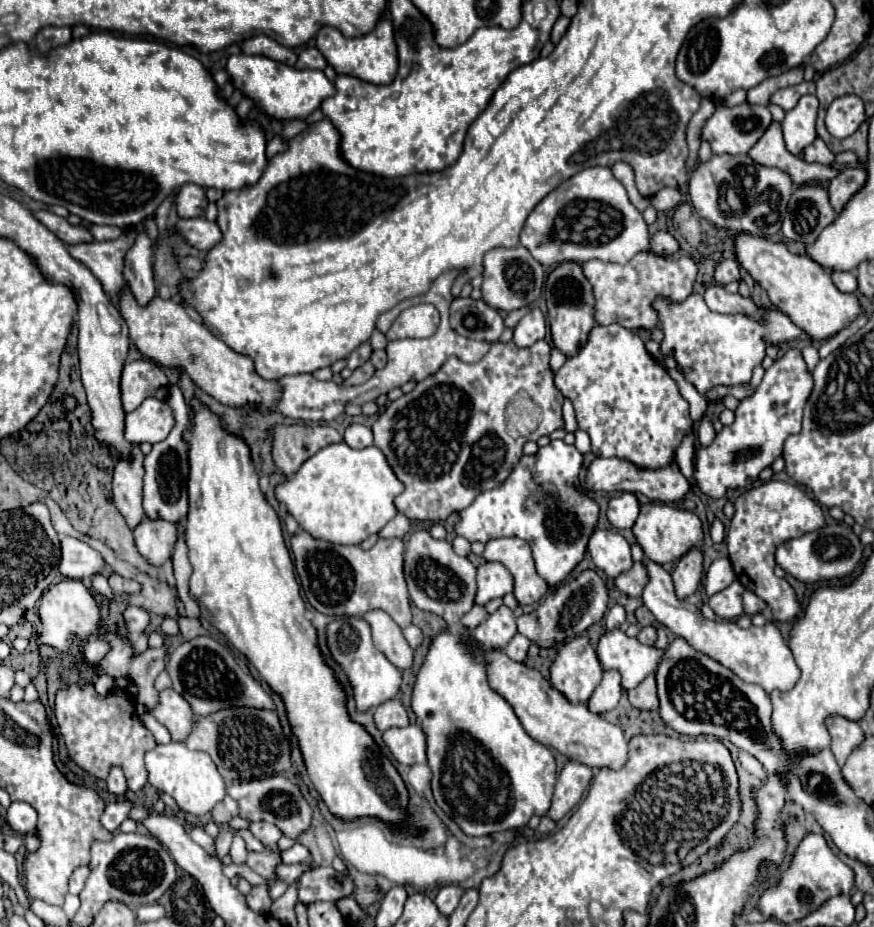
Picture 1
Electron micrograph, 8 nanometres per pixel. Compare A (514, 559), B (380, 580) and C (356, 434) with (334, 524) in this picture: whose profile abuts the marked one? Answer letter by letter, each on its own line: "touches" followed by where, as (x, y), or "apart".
A: apart
B: touches (327, 539)
C: touches (355, 447)

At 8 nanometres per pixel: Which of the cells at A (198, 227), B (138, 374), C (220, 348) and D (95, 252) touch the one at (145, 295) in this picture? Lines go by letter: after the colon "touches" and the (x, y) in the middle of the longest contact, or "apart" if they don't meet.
A: apart
B: apart
C: touches (136, 298)
D: touches (124, 256)

